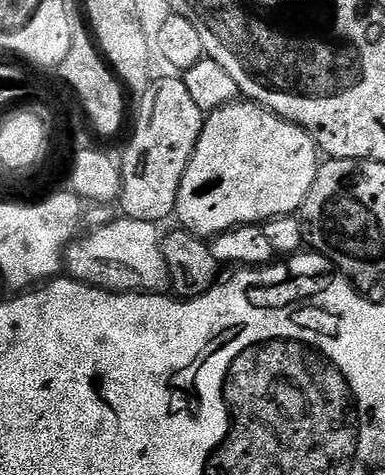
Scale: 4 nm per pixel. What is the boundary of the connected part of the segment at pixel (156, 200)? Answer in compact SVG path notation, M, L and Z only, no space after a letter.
M178 75L151 80L148 91L137 102L138 118L134 121L134 134L126 145L126 154L120 157L122 167L122 196L120 209L131 221L162 221L174 217L176 195L180 191L180 183L184 179L184 171L188 171L188 163L192 159L192 151L196 151L196 143L200 139L204 114L199 105L188 92L185 80Z

